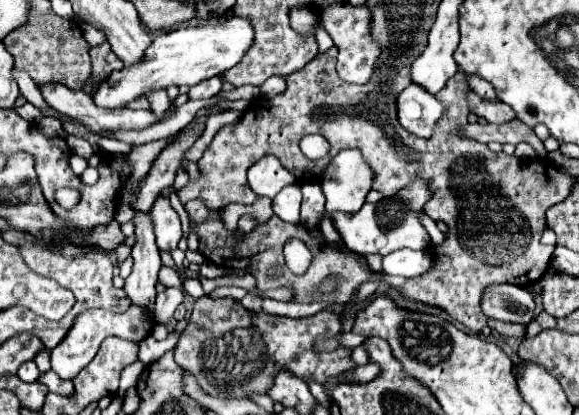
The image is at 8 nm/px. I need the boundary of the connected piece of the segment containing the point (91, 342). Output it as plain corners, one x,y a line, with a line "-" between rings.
137,307
127,309
125,313
111,313
111,311
101,311
101,309
89,309
85,313
81,313
73,325
73,329
67,333
67,337
51,351
51,367
53,371
61,377
61,379
73,379
77,377
77,373
91,363
91,359
97,355
99,345
105,337
109,335
117,335
123,339
131,339
131,341
143,341
147,335
151,333
149,329
149,321
145,319
143,311

